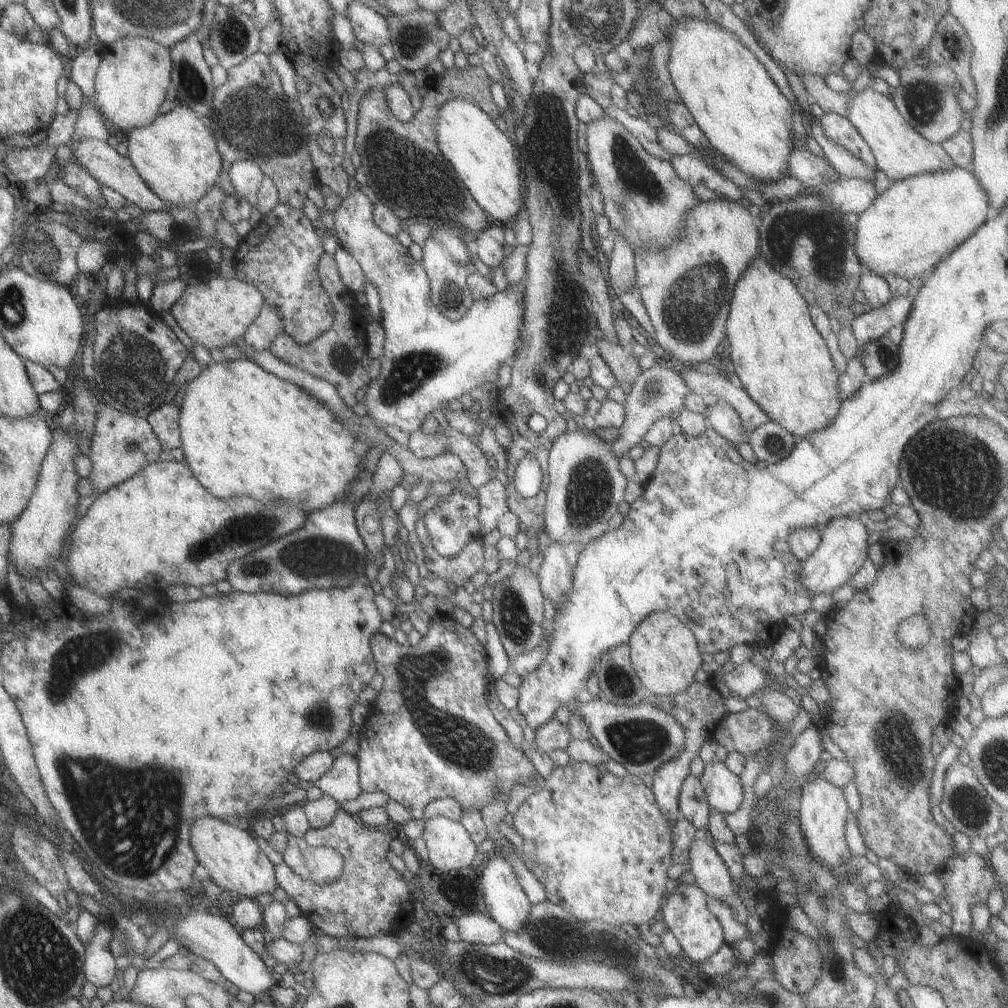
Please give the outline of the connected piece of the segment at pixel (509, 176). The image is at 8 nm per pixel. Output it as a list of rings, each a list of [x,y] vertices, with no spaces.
[[[449,99],[439,107],[436,116],[435,140],[440,155],[449,164],[450,170],[453,170],[455,176],[462,182],[462,185],[470,192],[473,200],[487,216],[501,222],[503,227],[509,227],[518,215],[522,215],[522,180],[515,148],[511,145],[511,140],[495,127],[492,118],[488,114],[463,99]]]

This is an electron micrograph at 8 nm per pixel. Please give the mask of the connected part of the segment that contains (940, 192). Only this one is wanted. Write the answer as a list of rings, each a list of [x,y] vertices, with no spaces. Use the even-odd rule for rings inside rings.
[[[969,166],[911,175],[890,182],[854,224],[854,251],[860,266],[874,275],[923,278],[987,218],[985,193]]]

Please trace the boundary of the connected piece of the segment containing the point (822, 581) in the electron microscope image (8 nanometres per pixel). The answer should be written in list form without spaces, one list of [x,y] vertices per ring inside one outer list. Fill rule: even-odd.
[[[838,517],[831,519],[820,534],[817,548],[800,562],[799,578],[806,591],[812,594],[831,594],[853,574],[866,559],[869,533],[865,531],[864,519],[858,517]]]

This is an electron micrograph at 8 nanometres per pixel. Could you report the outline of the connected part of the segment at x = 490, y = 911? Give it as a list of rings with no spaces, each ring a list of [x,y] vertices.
[[[494,850],[493,858],[487,860],[487,864],[481,865],[480,887],[487,914],[502,928],[509,932],[517,932],[522,929],[532,904],[527,900],[525,893],[519,886],[512,868],[504,859],[499,850]]]

